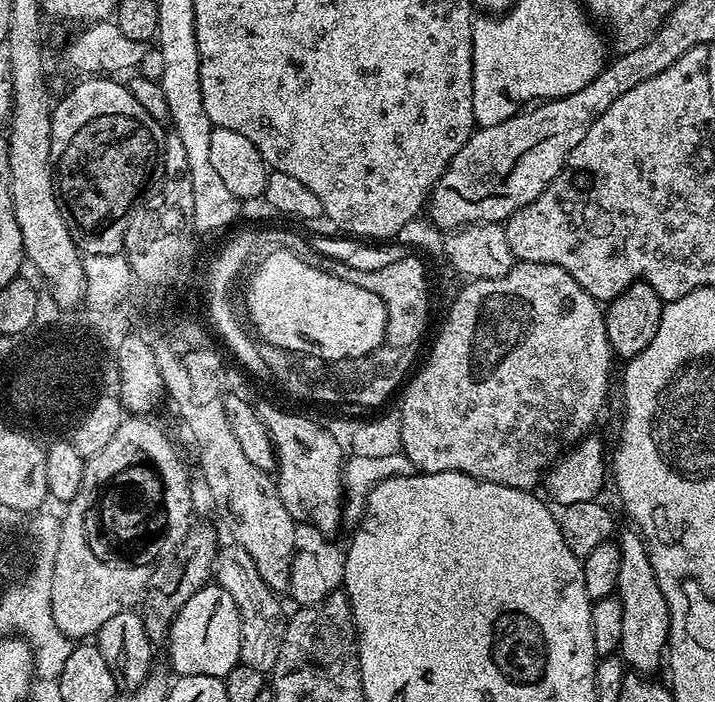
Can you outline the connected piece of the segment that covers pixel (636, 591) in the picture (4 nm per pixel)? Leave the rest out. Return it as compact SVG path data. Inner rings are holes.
M621 531L618 536L622 567L618 570L618 582L615 595L622 602L622 642L619 657L633 673L652 674L655 668L661 667L668 646L668 623L672 615L666 606L666 598L662 594L662 586L658 586L658 578L654 566L650 566L648 544L639 531Z

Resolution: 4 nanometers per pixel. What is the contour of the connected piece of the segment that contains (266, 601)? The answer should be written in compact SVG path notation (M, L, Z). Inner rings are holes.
M235 542L221 547L216 554L214 580L230 598L234 598L234 606L238 606L240 615L240 663L254 666L254 670L271 673L274 662L278 662L278 650L282 650L286 611L280 605L281 597L272 591L270 586L258 574L258 566L254 566L254 558L242 550Z

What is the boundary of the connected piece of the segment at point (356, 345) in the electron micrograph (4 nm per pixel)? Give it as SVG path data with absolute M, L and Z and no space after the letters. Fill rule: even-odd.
M293 252L272 253L257 264L242 304L261 341L332 361L370 355L385 343L386 306L378 294L307 265Z

